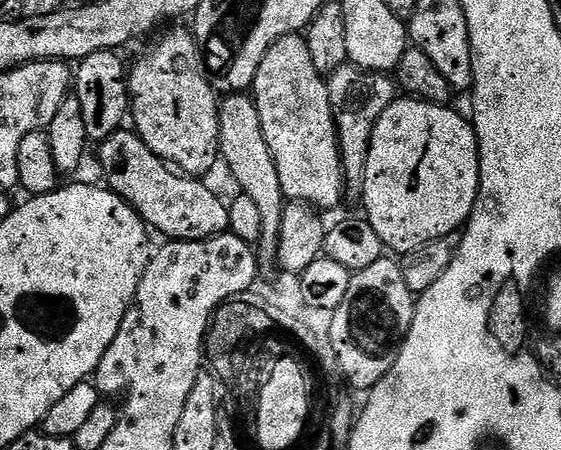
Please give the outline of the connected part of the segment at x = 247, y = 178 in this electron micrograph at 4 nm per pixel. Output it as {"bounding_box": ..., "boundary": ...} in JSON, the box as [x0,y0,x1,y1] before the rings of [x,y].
{"bounding_box":[220,92,286,262],"boundary":[[[247,92],[225,96],[220,101],[220,156],[223,164],[228,164],[232,177],[241,185],[243,196],[254,199],[258,211],[262,214],[262,235],[258,242],[258,253],[261,258],[275,262],[278,257],[277,242],[280,240],[280,225],[283,223],[286,198],[282,189],[282,179],[278,177],[278,167],[270,147],[266,147],[266,135],[262,131],[262,119],[258,119],[258,107]]]}

